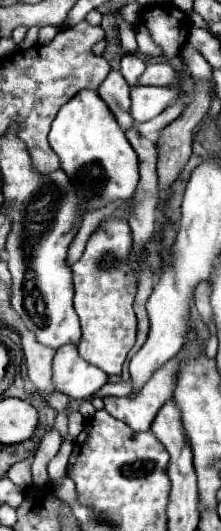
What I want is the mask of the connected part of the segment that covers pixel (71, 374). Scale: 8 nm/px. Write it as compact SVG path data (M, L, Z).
M62 347L54 355L54 385L58 385L60 393L76 399L88 399L104 383L108 383L108 375L82 361L76 347Z

